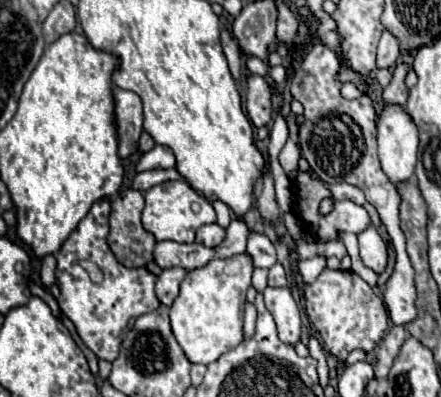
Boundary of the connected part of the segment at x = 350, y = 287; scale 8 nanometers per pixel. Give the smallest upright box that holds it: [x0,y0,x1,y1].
[304,268,390,360]

